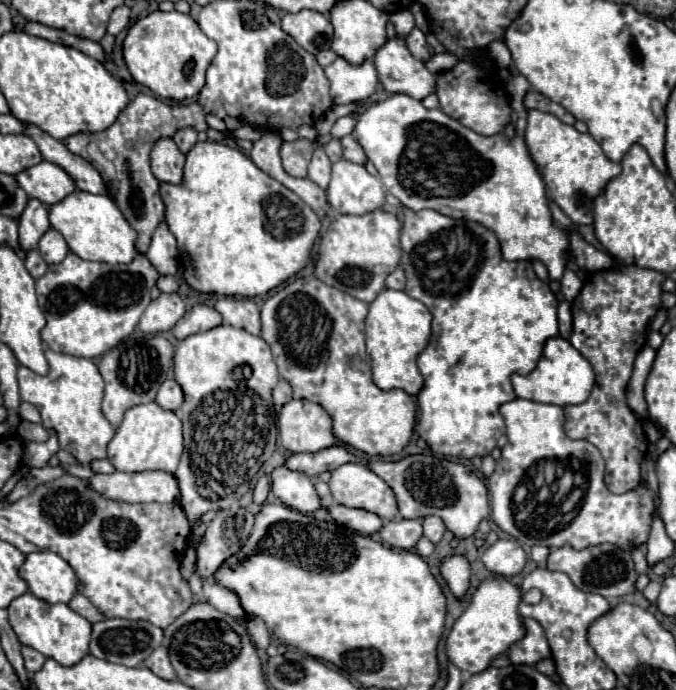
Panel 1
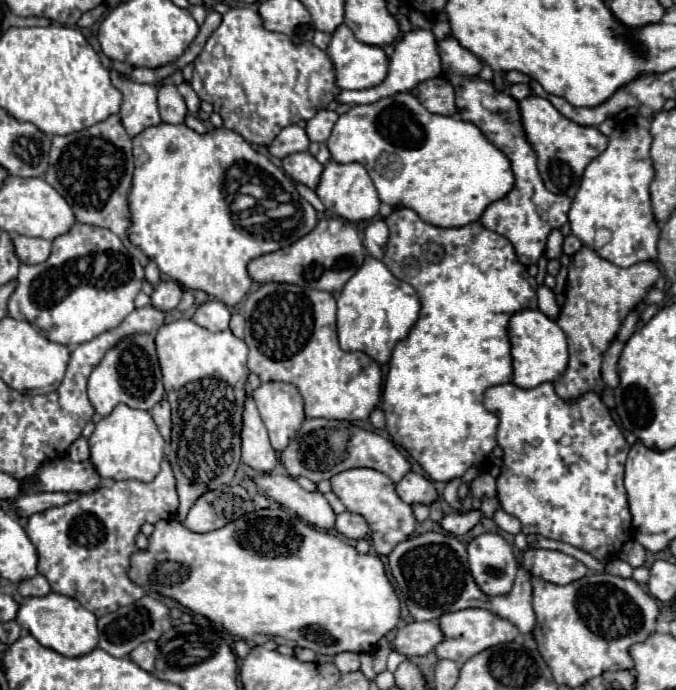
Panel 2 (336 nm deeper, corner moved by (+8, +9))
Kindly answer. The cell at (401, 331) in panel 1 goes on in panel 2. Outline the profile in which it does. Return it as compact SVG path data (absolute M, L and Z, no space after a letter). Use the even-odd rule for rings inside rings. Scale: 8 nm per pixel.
M366 258L338 296L338 338L346 352L364 352L378 364L388 364L394 344L404 340L418 320L420 300L410 284L398 280L380 260Z

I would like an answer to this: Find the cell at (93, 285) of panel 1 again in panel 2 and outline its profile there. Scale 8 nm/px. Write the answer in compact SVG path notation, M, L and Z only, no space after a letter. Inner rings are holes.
M78 224L78 228L72 228L66 236L58 236L58 240L52 242L52 254L46 262L20 266L18 288L14 290L14 296L10 296L8 312L14 320L26 320L38 326L40 332L52 342L78 346L116 328L128 314L134 312L134 298L142 288L142 280L142 264L130 256L114 232L100 226Z

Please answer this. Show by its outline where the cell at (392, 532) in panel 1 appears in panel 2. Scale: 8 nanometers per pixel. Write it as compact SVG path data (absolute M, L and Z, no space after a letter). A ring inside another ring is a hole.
M352 512L338 514L338 518L336 518L336 530L340 534L344 534L346 538L352 538L352 540L370 536L370 526L368 526L366 518L360 516L360 514L352 514Z

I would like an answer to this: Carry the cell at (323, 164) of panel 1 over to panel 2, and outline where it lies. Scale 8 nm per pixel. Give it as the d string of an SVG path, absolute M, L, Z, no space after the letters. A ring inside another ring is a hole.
M294 124L294 126L282 128L282 132L276 136L276 140L272 142L272 146L268 150L272 156L284 158L294 152L304 152L304 150L308 150L308 146L310 146L310 138L308 138L306 130Z

